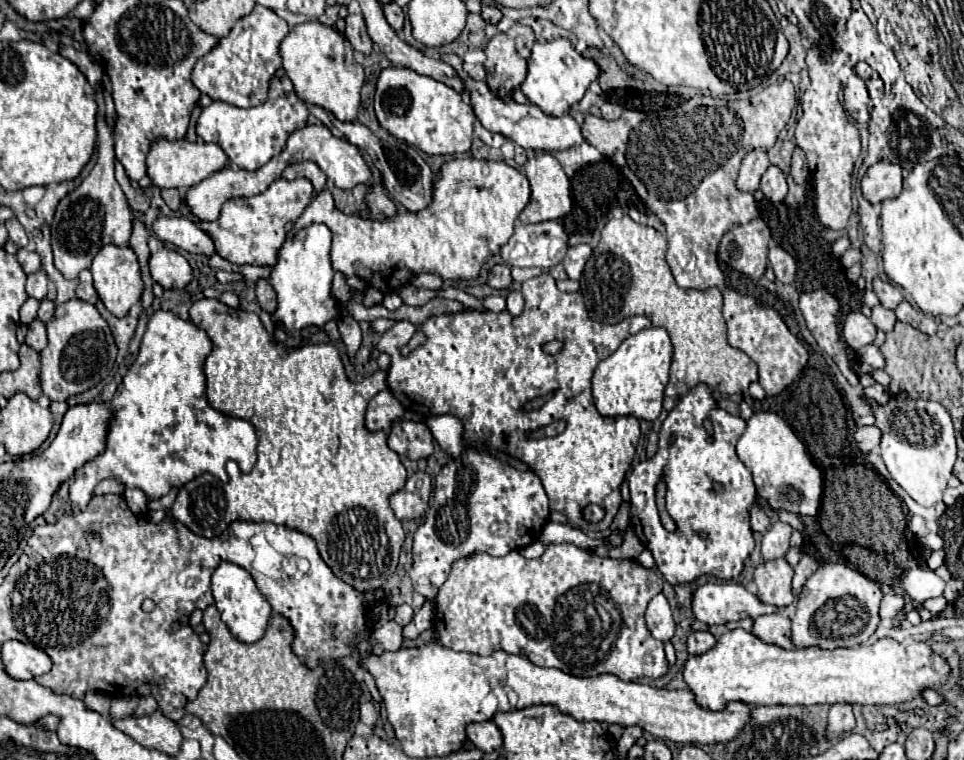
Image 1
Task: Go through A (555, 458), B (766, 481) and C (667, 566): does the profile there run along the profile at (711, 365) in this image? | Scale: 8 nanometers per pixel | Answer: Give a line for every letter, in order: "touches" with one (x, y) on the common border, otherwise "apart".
A: touches (611, 323)
B: apart
C: touches (695, 386)

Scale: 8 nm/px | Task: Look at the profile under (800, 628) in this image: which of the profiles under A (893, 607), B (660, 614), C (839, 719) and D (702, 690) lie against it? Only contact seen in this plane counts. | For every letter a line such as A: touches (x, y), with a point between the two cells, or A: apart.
A: touches (879, 606)
B: apart
C: apart
D: touches (833, 648)

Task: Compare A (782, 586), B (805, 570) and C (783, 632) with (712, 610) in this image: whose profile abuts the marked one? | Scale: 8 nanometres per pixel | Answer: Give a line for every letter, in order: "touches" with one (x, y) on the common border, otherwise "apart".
A: touches (764, 602)
B: apart
C: touches (766, 614)

